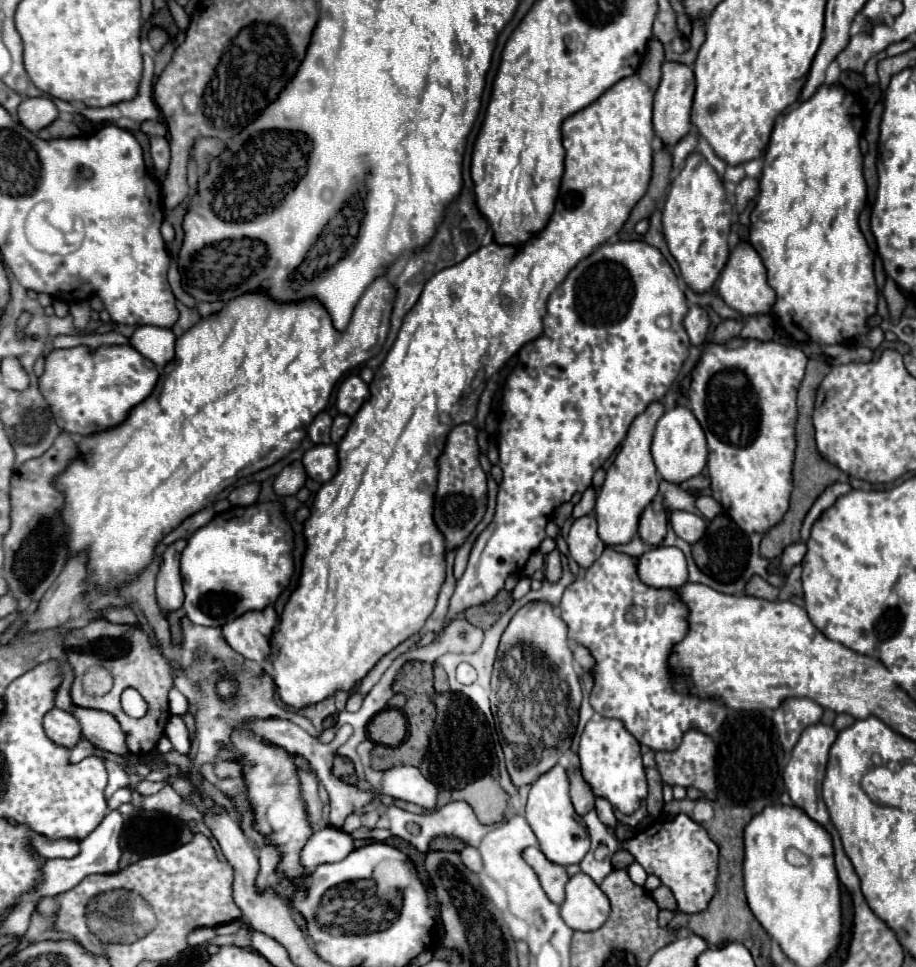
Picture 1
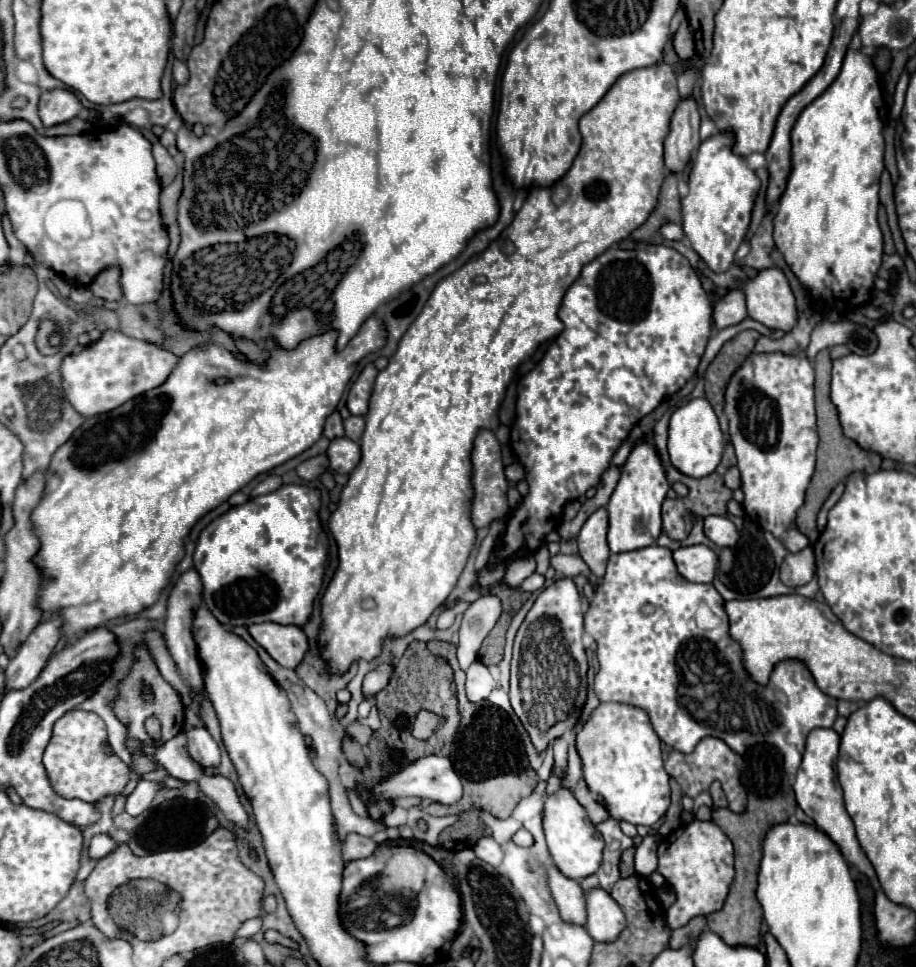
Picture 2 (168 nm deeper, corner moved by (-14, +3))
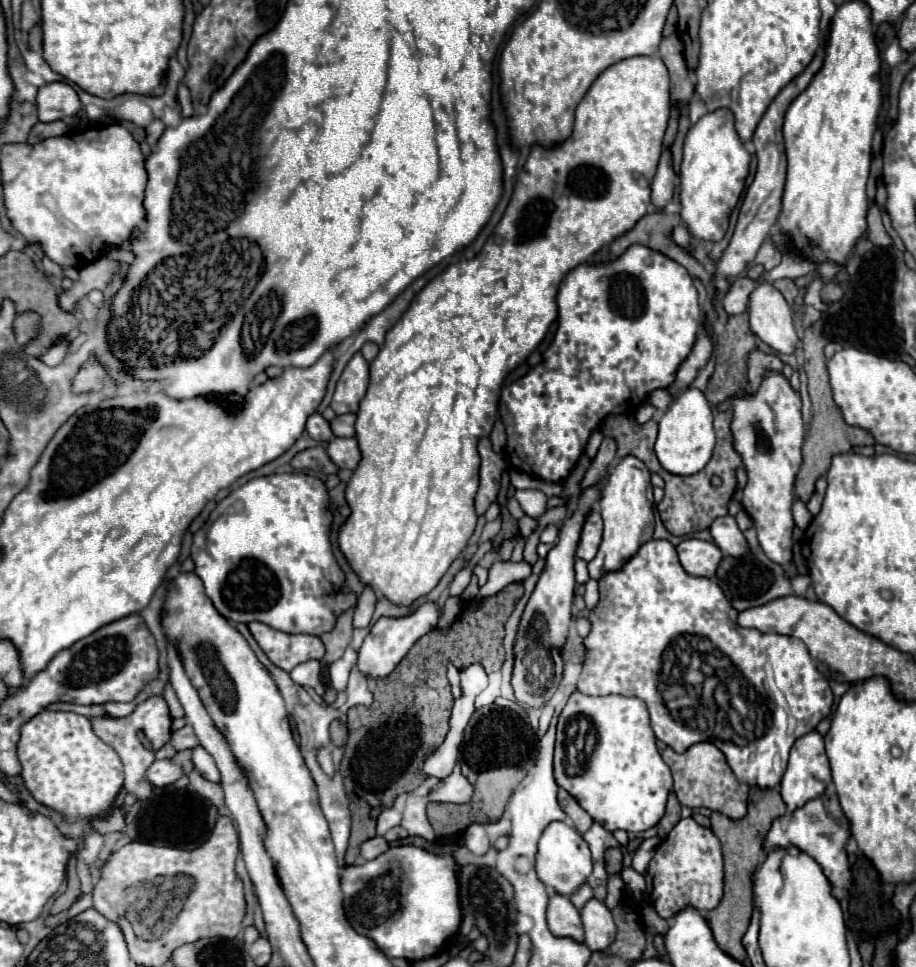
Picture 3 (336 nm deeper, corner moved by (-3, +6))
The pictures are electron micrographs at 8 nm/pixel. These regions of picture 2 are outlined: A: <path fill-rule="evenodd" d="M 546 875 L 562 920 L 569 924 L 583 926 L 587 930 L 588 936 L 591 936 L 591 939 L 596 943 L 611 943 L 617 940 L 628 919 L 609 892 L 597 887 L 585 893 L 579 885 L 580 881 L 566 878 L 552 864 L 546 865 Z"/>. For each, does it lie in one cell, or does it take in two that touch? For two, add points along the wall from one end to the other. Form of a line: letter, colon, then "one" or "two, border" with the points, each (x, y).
A: two, border (586, 893), (584, 895), (585, 926)

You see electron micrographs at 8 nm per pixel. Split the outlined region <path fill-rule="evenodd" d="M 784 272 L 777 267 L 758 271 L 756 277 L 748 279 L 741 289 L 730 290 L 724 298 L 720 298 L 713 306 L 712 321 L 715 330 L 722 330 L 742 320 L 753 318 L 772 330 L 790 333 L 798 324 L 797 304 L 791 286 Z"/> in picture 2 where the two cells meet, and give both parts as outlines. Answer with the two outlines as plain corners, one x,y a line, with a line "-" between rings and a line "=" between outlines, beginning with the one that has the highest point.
777,267
766,268
758,271
756,277
748,279
742,287
746,296
746,306
749,318
761,322
772,330
782,330
790,333
791,329
798,324
797,304
791,286
784,272
=
732,289
713,306
712,321
715,330
739,324
748,317
743,289

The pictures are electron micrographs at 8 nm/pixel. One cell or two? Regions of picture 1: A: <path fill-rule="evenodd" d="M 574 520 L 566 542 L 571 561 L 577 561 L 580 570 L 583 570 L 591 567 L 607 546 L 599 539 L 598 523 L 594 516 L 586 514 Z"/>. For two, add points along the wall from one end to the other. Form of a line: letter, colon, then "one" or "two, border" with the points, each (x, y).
A: one

